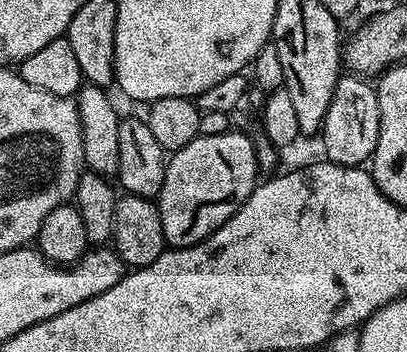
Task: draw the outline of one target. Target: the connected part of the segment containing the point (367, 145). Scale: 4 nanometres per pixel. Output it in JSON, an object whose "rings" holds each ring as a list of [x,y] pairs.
{"rings":[[[346,73],[339,78],[336,93],[332,93],[332,105],[328,105],[320,132],[325,158],[331,163],[356,167],[365,164],[374,154],[380,133],[380,105],[377,90],[366,83],[369,82],[365,78]]]}

